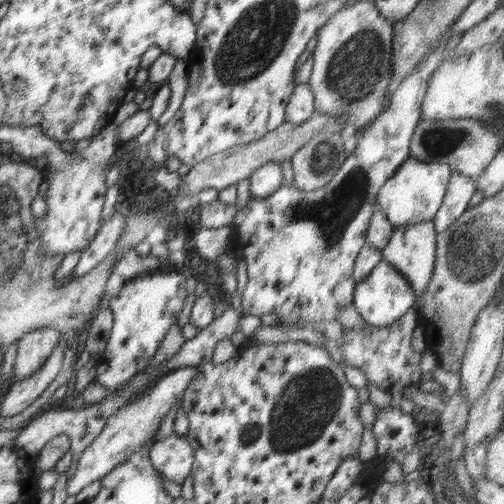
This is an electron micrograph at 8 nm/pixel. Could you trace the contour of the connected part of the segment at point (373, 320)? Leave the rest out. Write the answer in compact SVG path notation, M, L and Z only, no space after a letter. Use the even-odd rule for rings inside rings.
M382 259L364 280L356 283L352 305L368 325L386 327L396 322L414 303L415 294L408 279Z

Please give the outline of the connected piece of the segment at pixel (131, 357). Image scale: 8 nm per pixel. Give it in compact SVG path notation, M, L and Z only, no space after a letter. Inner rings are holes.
M170 272L146 278L134 278L126 282L118 294L108 302L114 316L113 326L106 348L97 361L95 381L106 388L116 389L148 366L158 350L159 343L172 326L178 325L185 300L187 274Z

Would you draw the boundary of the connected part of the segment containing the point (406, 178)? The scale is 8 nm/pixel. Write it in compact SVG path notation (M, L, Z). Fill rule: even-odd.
M408 157L397 171L378 192L376 206L384 212L393 228L401 228L406 224L420 224L433 220L446 196L452 169L447 164L427 162Z

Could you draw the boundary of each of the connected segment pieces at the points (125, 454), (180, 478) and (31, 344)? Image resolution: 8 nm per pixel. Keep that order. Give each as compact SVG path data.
M180 367L165 373L155 384L152 385L150 392L134 399L126 406L112 413L106 418L107 423L99 432L99 435L84 449L81 455L77 456L77 467L75 476L67 483L67 493L78 495L80 490L91 482L101 480L113 468L120 466L128 457L148 444L160 428L160 424L168 416L168 411L183 401L184 391L188 388L189 382L195 375L195 367Z
M175 434L154 442L149 459L164 479L181 484L192 472L193 454L188 438Z
M43 327L27 332L18 340L18 349L12 376L20 382L35 374L47 361L48 355L60 344L61 332Z

